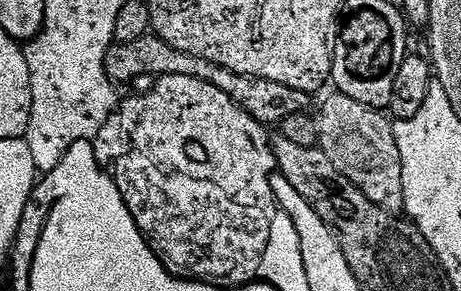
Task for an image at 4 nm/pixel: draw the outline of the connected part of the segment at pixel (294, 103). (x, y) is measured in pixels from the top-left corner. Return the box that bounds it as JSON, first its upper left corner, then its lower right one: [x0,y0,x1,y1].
[105,35,313,127]

